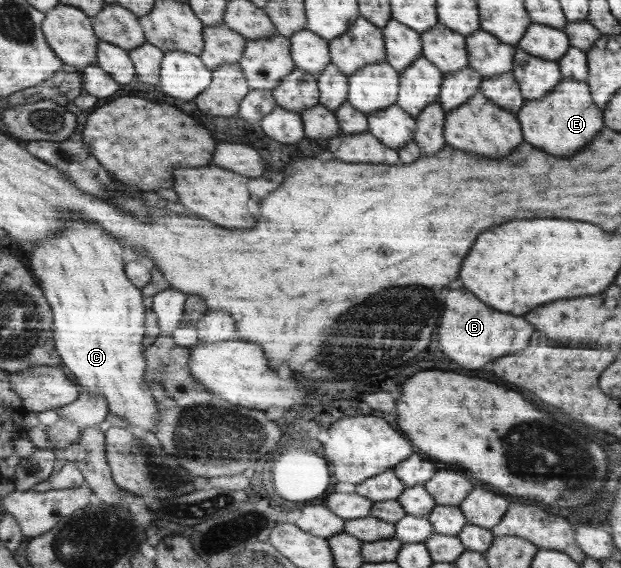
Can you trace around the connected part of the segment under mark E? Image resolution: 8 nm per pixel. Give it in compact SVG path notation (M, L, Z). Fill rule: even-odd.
M563 79L557 87L541 100L528 101L518 111L518 117L522 117L522 129L526 129L526 143L538 149L546 149L546 153L570 157L590 145L600 129L604 129L604 113L592 103L589 84Z

